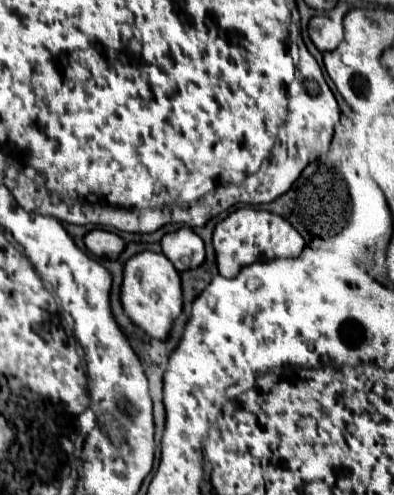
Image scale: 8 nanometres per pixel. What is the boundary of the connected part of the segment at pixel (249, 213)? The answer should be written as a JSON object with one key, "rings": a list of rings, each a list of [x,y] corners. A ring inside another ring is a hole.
{"rings":[[[242,207],[230,213],[214,229],[214,249],[216,249],[218,271],[228,279],[236,277],[242,267],[248,267],[252,263],[270,261],[276,257],[300,257],[304,247],[306,247],[304,239],[298,235],[298,231],[294,231],[294,227],[290,227],[290,223],[286,223],[286,219],[270,211],[260,211],[252,207]]]}

